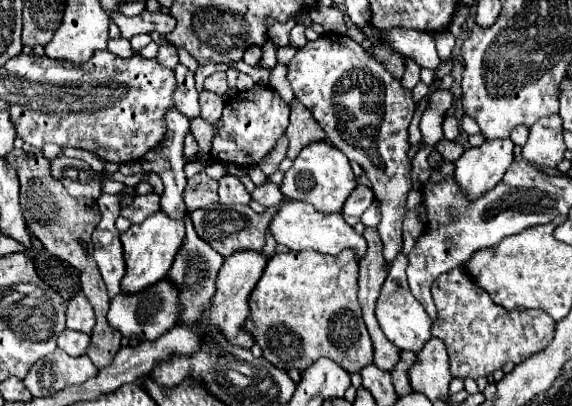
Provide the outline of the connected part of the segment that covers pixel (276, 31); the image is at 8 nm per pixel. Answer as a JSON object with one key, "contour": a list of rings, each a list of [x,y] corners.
{"contour":[[[296,16],[292,20],[288,20],[288,24],[272,24],[272,38],[270,40],[278,46],[286,46],[290,30],[294,24],[296,24]]]}

